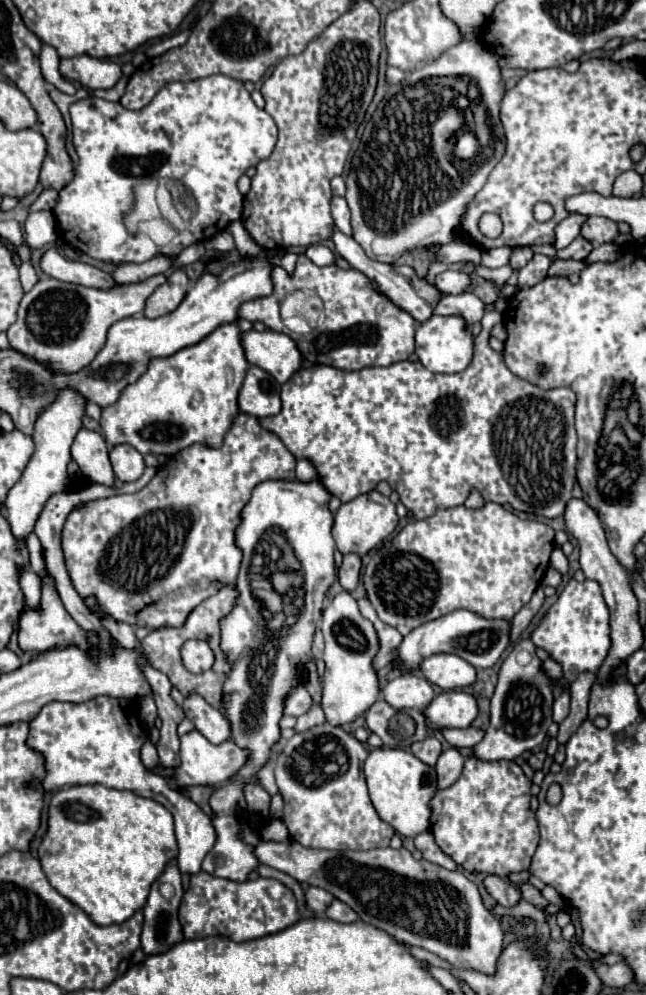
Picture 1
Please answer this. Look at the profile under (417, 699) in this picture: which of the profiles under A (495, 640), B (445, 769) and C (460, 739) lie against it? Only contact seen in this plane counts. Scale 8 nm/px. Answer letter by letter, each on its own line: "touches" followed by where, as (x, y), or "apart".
A: touches (409, 671)
B: apart
C: apart

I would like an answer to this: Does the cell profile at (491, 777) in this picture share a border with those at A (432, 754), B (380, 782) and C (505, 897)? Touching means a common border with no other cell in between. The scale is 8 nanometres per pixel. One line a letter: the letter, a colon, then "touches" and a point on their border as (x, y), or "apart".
A: apart
B: touches (431, 809)
C: touches (498, 875)

